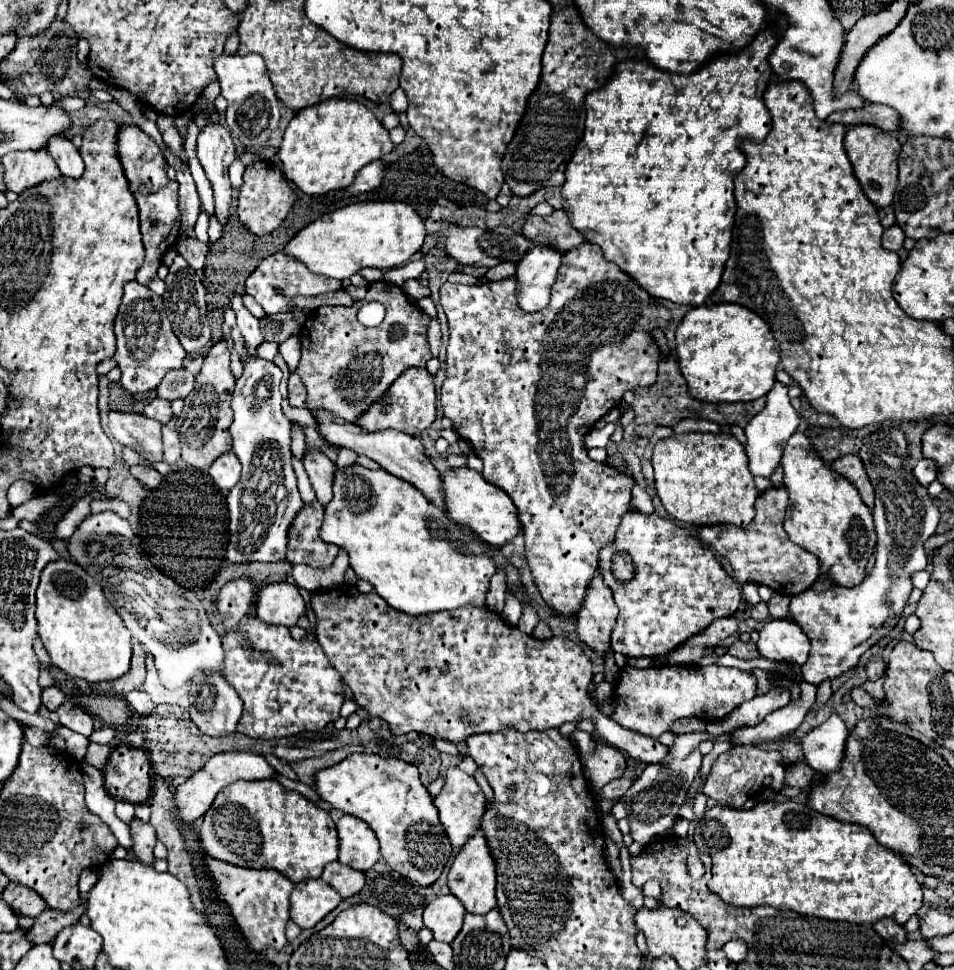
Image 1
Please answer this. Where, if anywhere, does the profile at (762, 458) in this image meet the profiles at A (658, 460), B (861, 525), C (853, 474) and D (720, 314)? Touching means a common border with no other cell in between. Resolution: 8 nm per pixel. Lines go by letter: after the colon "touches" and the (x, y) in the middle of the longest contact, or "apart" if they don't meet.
A: touches (747, 460)
B: touches (784, 446)
C: apart
D: touches (770, 389)

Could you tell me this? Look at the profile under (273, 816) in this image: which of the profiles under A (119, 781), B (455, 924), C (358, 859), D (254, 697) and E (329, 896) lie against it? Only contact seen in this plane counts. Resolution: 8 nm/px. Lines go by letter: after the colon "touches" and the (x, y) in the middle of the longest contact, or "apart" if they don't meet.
A: apart
B: apart
C: touches (339, 840)
D: apart
E: touches (308, 878)

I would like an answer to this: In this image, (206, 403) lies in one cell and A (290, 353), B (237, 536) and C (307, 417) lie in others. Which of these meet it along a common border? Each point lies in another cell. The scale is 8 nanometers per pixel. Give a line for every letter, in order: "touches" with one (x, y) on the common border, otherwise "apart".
A: apart
B: touches (232, 415)
C: apart

